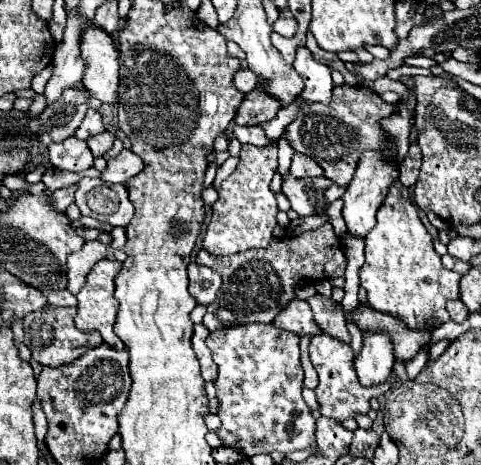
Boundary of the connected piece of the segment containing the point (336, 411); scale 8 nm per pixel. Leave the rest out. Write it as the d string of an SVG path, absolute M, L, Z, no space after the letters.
M321 333L311 337L311 345L309 345L309 357L311 363L319 375L319 385L315 389L317 399L321 403L321 415L335 419L335 421L343 421L347 417L355 417L357 413L367 413L369 401L373 397L381 397L383 393L387 393L393 385L395 385L395 375L391 375L391 379L385 385L377 385L377 387L361 387L359 379L355 375L355 367L353 367L353 351L347 343L339 343L337 339Z

